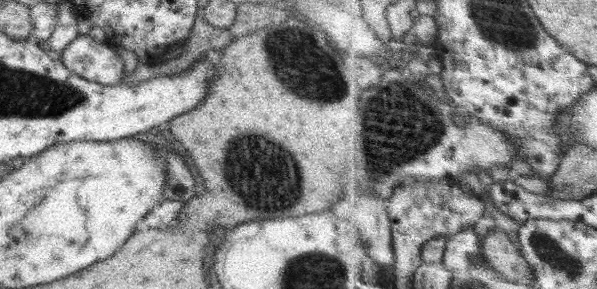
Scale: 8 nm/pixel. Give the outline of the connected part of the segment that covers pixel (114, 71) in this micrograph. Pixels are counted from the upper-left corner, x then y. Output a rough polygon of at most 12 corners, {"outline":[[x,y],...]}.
{"outline":[[77,36],[61,53],[86,80],[113,85],[125,78],[113,43]]}

